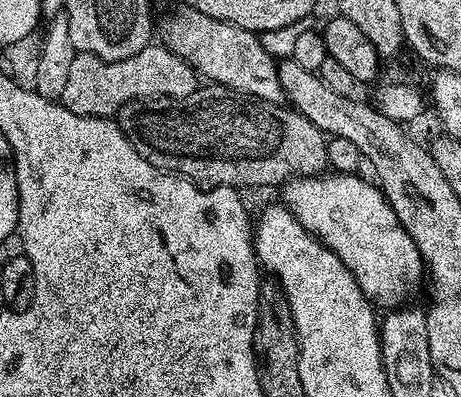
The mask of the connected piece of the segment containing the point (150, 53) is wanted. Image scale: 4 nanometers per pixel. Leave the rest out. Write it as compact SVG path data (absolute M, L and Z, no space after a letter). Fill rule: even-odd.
M151 42L144 50L140 50L140 54L132 54L132 58L123 60L101 60L90 52L75 52L72 67L68 69L68 79L64 85L64 94L60 97L60 102L65 108L72 110L72 114L110 118L125 104L131 104L133 100L157 100L159 96L166 96L170 100L183 100L198 91L199 87L200 76L194 65L177 56L165 44Z

